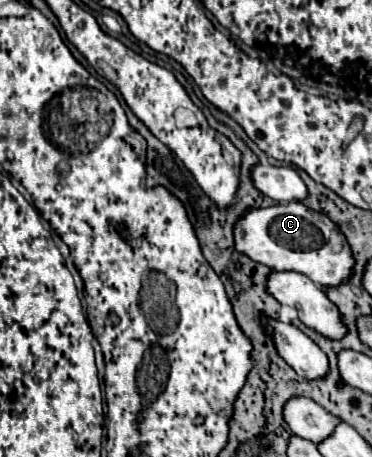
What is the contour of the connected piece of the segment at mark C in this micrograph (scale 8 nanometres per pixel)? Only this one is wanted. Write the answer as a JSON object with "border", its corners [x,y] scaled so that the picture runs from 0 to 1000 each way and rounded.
{"border":[[[812,442],[742,446],[720,455],[672,460],[629,499],[640,547],[747,595],[801,595],[828,604],[844,621],[903,630],[935,617],[952,600],[952,556],[914,499],[866,464],[823,455]]]}

